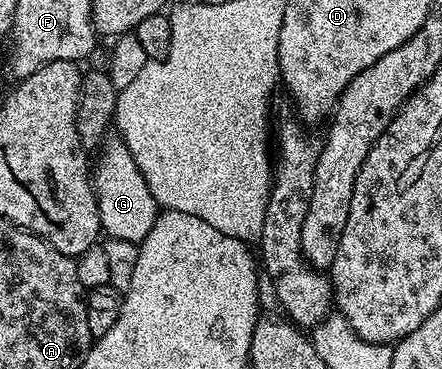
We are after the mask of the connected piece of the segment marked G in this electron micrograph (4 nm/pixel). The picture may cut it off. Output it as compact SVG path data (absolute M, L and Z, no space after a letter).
M119 139L108 140L101 149L99 163L93 171L94 191L100 211L102 230L110 237L140 243L157 220L159 208L151 197L143 175L139 173L134 158L125 143Z

